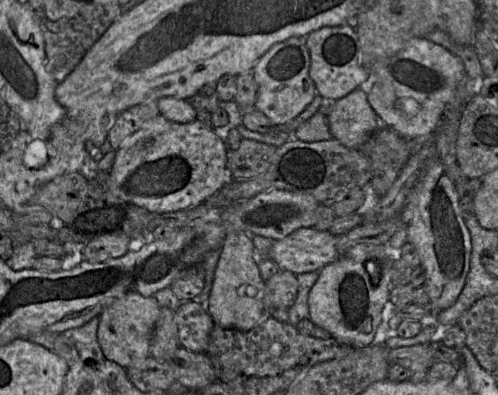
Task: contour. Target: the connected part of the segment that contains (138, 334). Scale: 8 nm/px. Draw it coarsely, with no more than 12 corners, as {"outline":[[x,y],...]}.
{"outline":[[134,291],[100,317],[104,354],[126,369],[150,356],[160,308]]}

